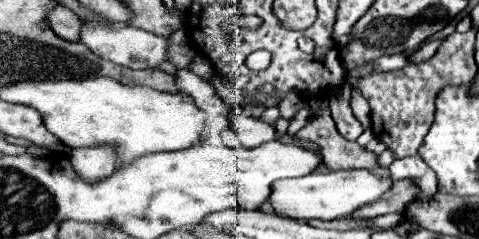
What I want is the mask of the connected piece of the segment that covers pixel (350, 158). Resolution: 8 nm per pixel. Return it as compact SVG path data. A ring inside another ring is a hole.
M330 108L318 110L310 116L308 124L296 132L296 136L318 144L322 152L322 160L330 170L354 170L354 168L376 168L376 154L343 138L336 130Z

